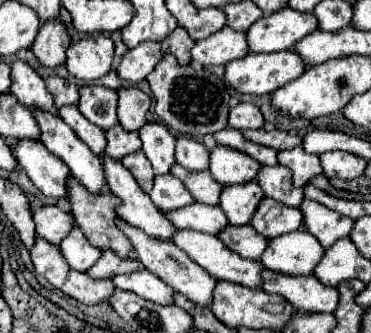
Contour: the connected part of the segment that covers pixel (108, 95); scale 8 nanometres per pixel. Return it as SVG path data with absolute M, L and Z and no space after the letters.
M97 84L81 86L79 88L79 110L89 122L107 130L119 122L117 92L105 86L97 86Z

